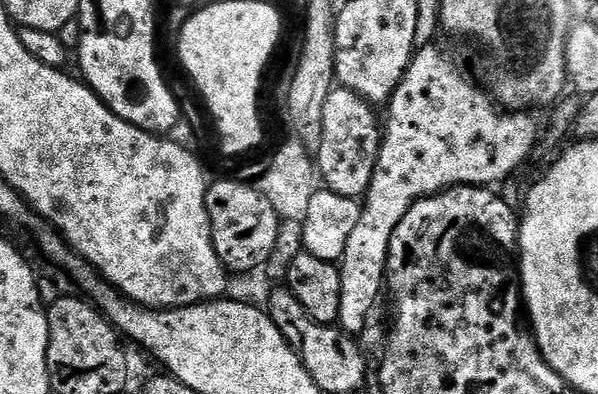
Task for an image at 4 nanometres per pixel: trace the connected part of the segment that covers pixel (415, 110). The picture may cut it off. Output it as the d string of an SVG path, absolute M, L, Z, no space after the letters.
M436 44L429 46L421 46L413 53L412 62L406 68L406 72L402 76L402 80L398 84L398 88L392 94L392 101L387 103L388 122L383 123L382 137L380 139L380 155L376 161L374 168L374 176L367 194L362 199L360 207L360 219L358 225L354 228L354 233L350 236L350 241L346 244L346 252L342 252L340 261L340 275L342 276L342 305L338 307L338 316L340 317L339 325L343 327L347 333L353 336L360 336L364 330L364 325L368 322L368 317L372 314L372 309L376 306L376 301L383 295L386 290L386 275L388 272L388 253L390 252L390 236L394 236L394 228L398 228L398 224L402 220L402 216L406 216L406 212L414 205L415 202L422 198L428 198L432 194L439 194L441 190L447 190L454 186L483 186L491 187L492 182L500 182L503 178L508 178L526 158L533 155L533 150L537 146L537 141L541 137L542 126L531 117L528 112L502 112L501 107L479 85L475 86L462 71L456 67L456 62L444 50L439 50Z

